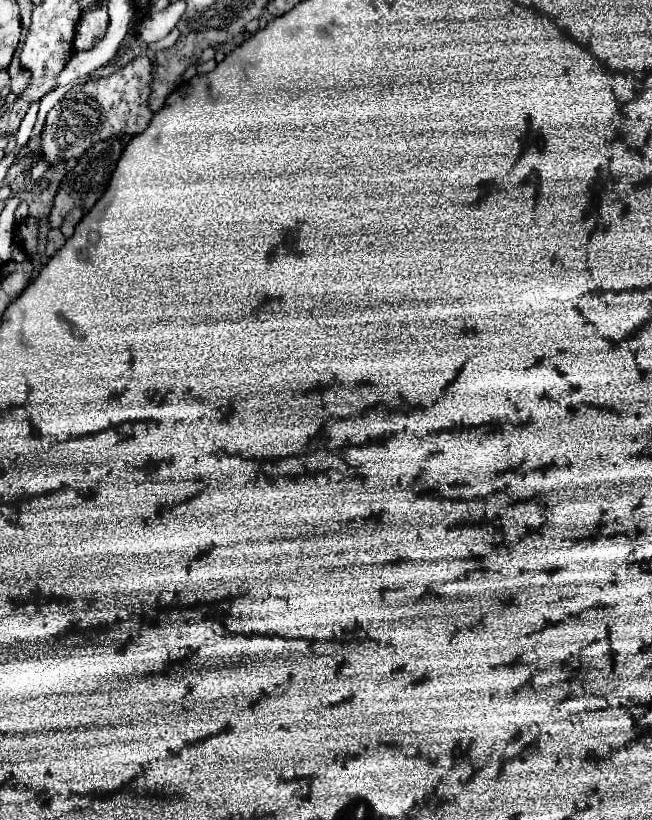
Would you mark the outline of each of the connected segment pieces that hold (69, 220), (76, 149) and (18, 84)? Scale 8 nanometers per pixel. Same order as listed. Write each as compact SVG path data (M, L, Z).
M74 208L72 212L68 212L68 216L64 218L64 222L62 222L62 234L66 236L66 238L70 238L72 236L72 232L74 232L74 228L76 228L76 224L80 222L80 218L82 218L82 210L80 208Z
M138 56L106 78L84 82L68 90L46 116L42 156L46 156L50 164L56 160L80 158L96 140L106 140L120 134L134 136L142 132L152 120L152 110L148 106L154 80L152 70L154 62L148 56Z
M12 58L10 66L8 66L8 74L10 74L10 78L12 78L12 94L22 96L24 90L26 90L26 86L28 86L30 80L32 80L32 72L26 72L26 70L22 68L20 60L18 60L18 58Z

